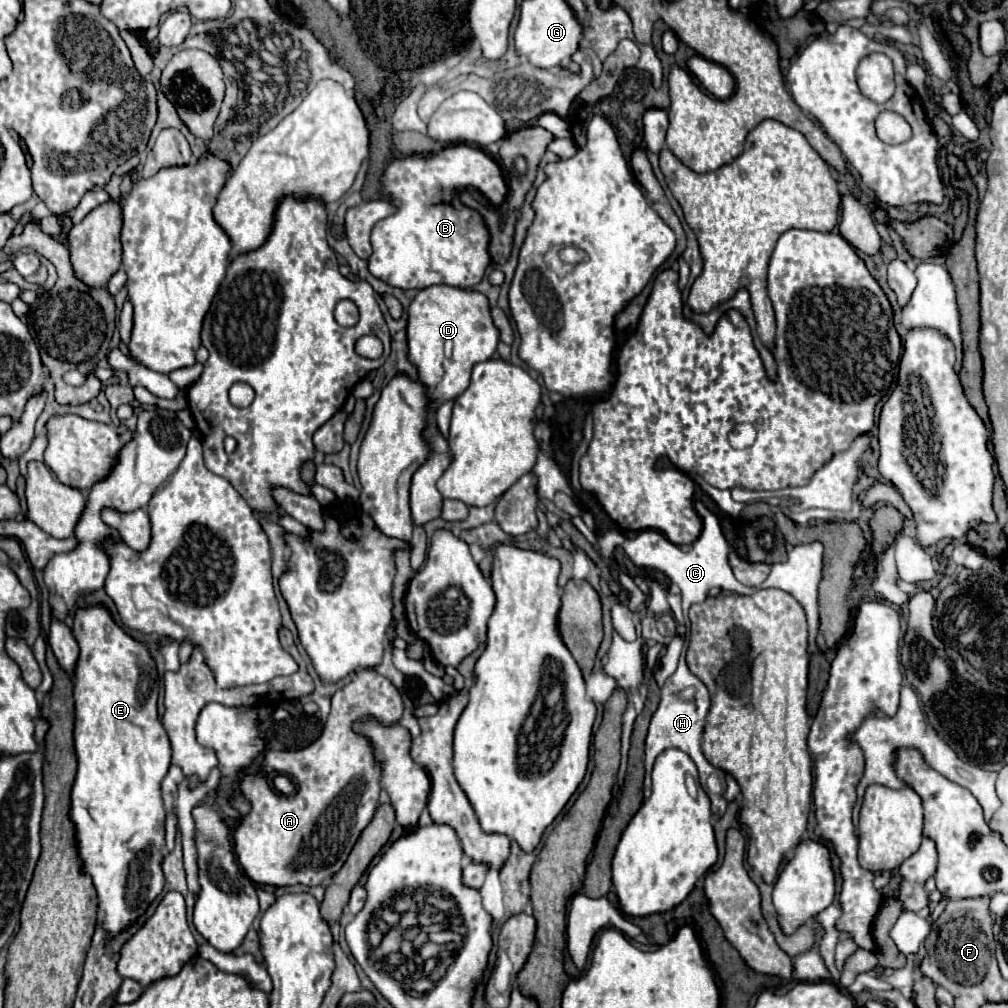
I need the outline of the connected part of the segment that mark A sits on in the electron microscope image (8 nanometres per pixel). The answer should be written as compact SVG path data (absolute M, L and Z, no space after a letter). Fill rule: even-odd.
M361 669L361 671L357 671L355 677L353 677L353 681L351 681L349 685L345 685L343 689L339 689L339 691L333 695L333 699L331 699L331 713L329 713L329 717L327 717L327 723L325 723L325 727L323 727L321 737L319 737L315 743L311 743L309 747L305 747L305 749L301 749L301 751L265 751L259 771L255 771L255 773L245 773L245 775L239 779L239 791L241 791L241 795L251 803L251 811L249 811L247 815L243 815L243 817L239 819L239 823L237 823L237 827L235 827L235 831L233 831L233 847L235 847L235 857L237 857L239 865L241 865L241 869L245 871L245 875L247 875L253 883L257 883L257 885L271 885L271 887L295 887L295 885L315 887L315 885L323 885L325 881L329 881L329 879L343 867L343 863L347 861L347 857L349 857L353 845L357 843L357 839L359 839L359 835L361 835L361 831L369 825L369 821L373 819L373 815L375 815L375 811L377 811L377 807L379 807L379 775L381 775L381 767L379 767L379 763L377 763L375 757L373 757L373 749L371 749L369 739L365 739L365 737L361 737L361 735L357 735L357 733L351 731L353 721L355 721L355 719L361 719L361 717L367 717L367 715L379 719L379 721L385 723L385 725L397 723L397 721L401 719L401 715L403 715L403 699L401 699L401 695L399 695L399 691L395 689L395 685L393 685L391 681L387 681L383 675L379 675L379 673L373 671L373 669ZM275 775L287 775L287 777L295 783L295 793L293 793L293 795L281 795L279 791L275 791L273 785L271 785L271 779L273 779Z

